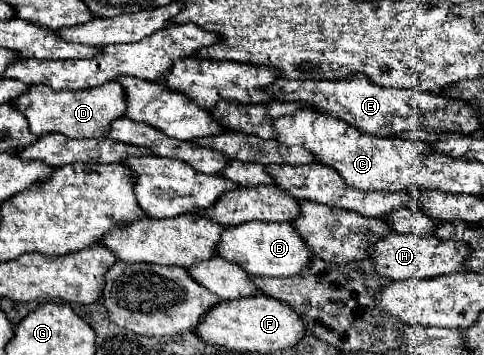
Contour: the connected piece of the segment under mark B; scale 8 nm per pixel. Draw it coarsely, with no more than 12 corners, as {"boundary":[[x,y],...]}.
{"boundary":[[289,222],[225,226],[215,256],[249,276],[301,274],[313,254]]}

